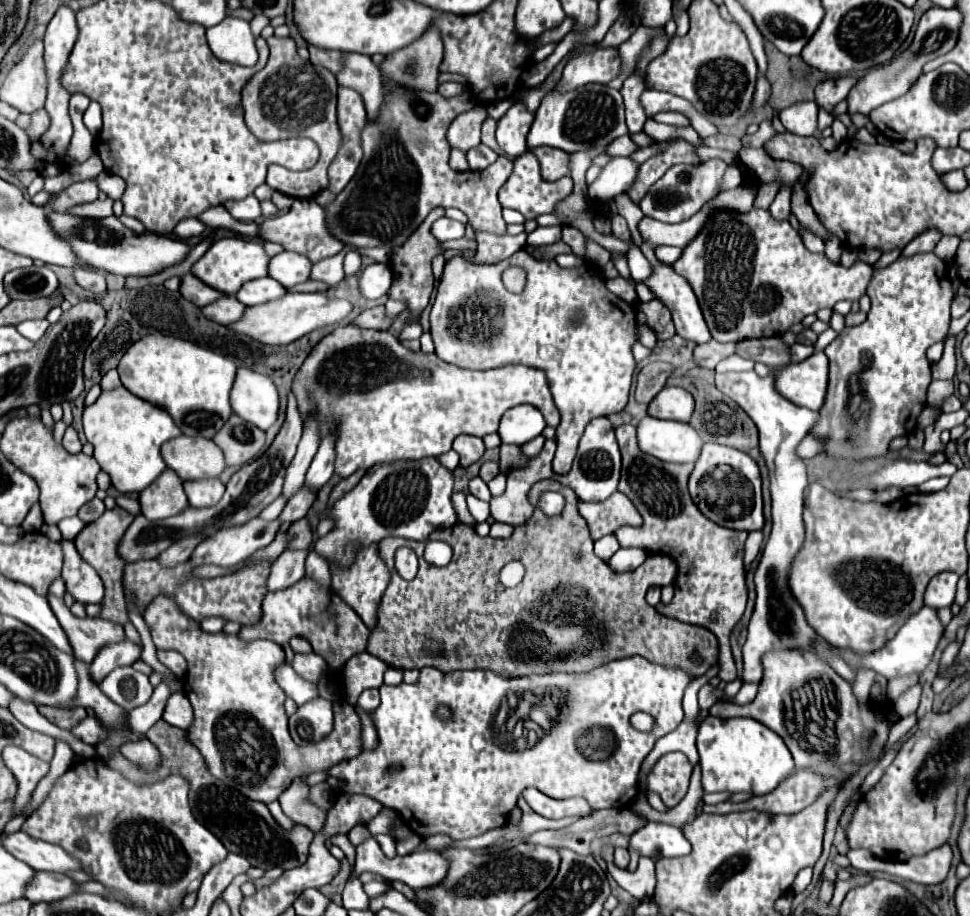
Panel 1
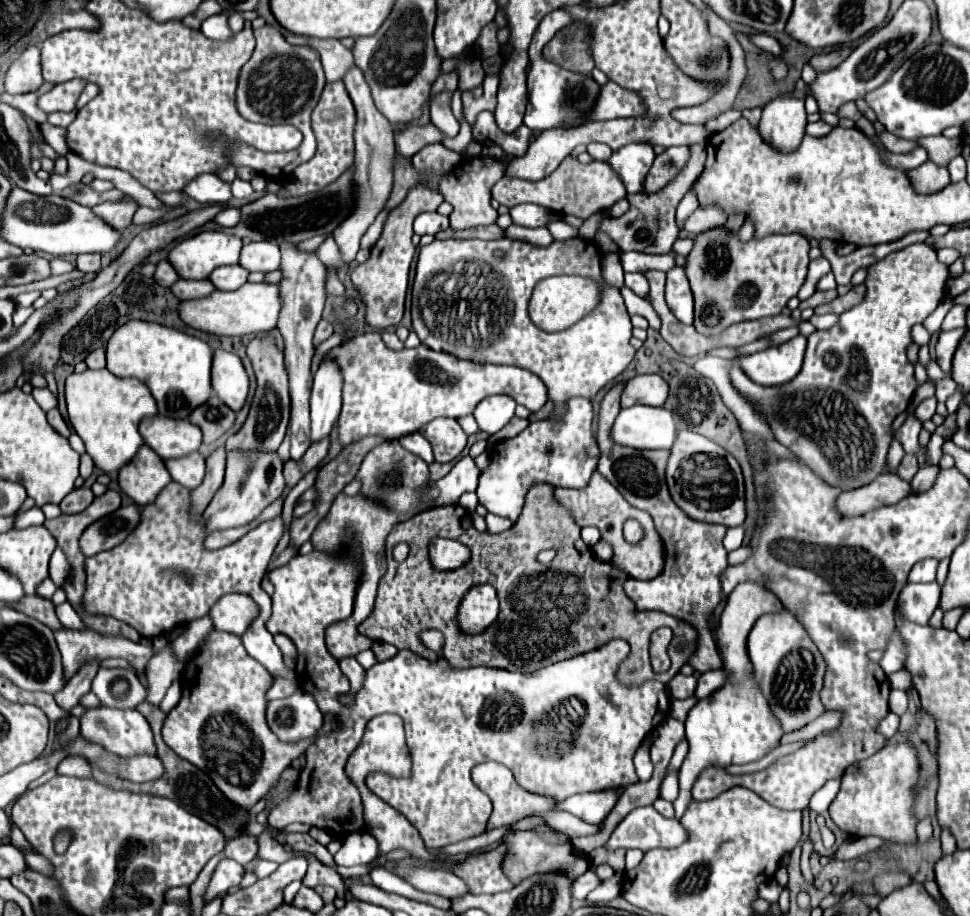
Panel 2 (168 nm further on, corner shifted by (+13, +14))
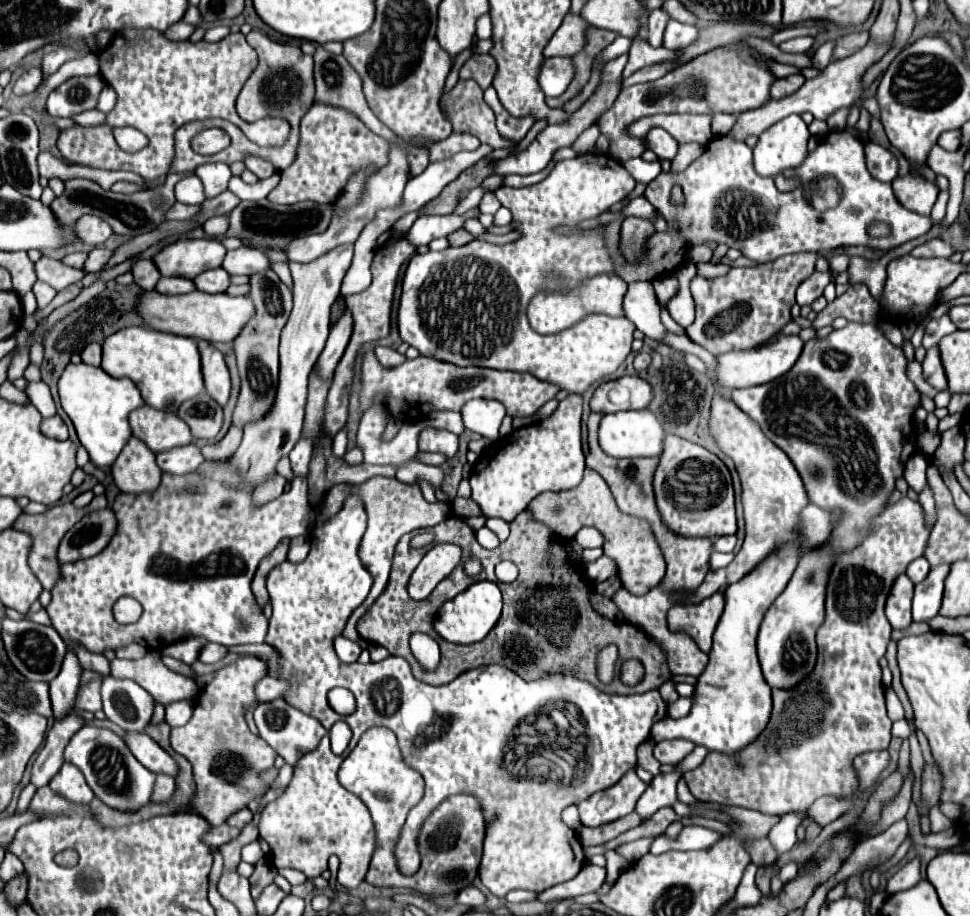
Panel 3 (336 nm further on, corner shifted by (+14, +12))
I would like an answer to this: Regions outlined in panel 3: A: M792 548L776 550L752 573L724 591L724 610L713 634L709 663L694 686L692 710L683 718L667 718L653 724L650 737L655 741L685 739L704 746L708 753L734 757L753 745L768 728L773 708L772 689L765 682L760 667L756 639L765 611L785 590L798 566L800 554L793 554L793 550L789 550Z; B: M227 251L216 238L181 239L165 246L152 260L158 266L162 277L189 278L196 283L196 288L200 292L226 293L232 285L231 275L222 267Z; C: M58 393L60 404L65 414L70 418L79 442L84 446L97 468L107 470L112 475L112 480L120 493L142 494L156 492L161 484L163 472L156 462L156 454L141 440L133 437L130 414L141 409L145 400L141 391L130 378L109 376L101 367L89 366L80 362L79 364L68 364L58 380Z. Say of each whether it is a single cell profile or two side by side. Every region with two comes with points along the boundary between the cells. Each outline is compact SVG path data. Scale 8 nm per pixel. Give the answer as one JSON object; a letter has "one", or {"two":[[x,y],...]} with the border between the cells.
{"A":"one","B":{"two":[[221,267],[206,269],[193,280]]},"C":{"two":[[132,437],[126,442],[116,459],[109,466],[108,471]]}}

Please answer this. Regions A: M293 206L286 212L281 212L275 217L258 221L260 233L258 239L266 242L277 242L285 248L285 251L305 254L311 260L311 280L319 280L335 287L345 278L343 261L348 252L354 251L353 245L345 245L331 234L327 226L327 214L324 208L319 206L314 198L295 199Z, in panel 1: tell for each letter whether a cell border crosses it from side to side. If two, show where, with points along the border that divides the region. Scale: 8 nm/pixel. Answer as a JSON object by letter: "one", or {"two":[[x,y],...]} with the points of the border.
{"A":{"two":[[345,245],[334,255],[324,257],[313,263]]}}

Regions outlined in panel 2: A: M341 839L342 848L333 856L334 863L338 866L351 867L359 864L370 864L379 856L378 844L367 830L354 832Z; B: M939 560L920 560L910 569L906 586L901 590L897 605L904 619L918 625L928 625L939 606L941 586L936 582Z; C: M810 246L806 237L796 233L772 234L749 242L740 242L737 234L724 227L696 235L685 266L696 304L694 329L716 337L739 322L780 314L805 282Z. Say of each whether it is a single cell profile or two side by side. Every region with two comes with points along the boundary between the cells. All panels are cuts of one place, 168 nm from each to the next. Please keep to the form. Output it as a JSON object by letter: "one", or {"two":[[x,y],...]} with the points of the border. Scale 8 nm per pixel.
{"A":"one","B":{"two":[[935,581],[921,582],[907,583]]},"C":"one"}

